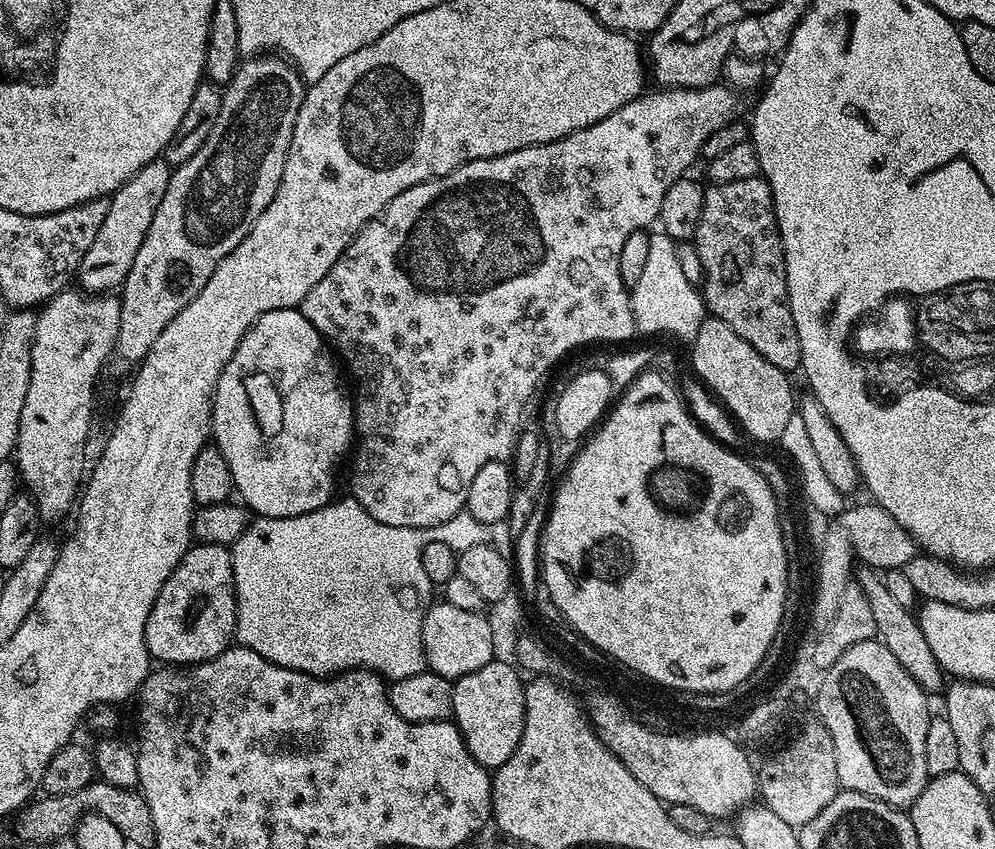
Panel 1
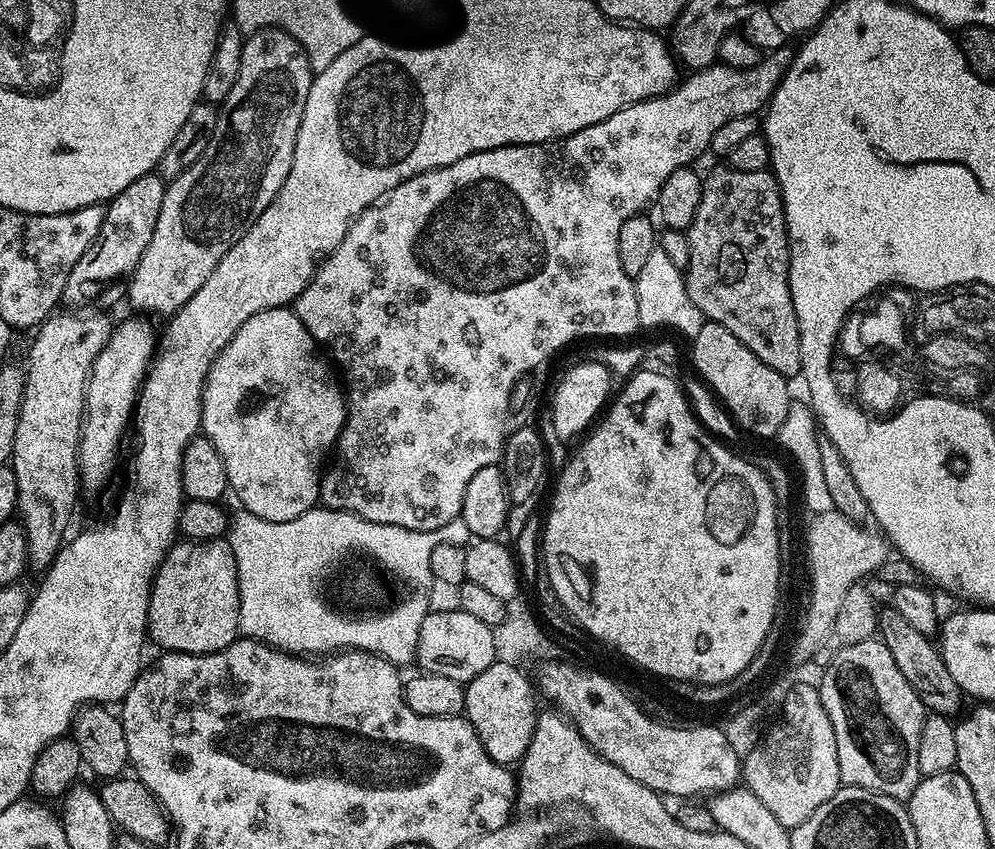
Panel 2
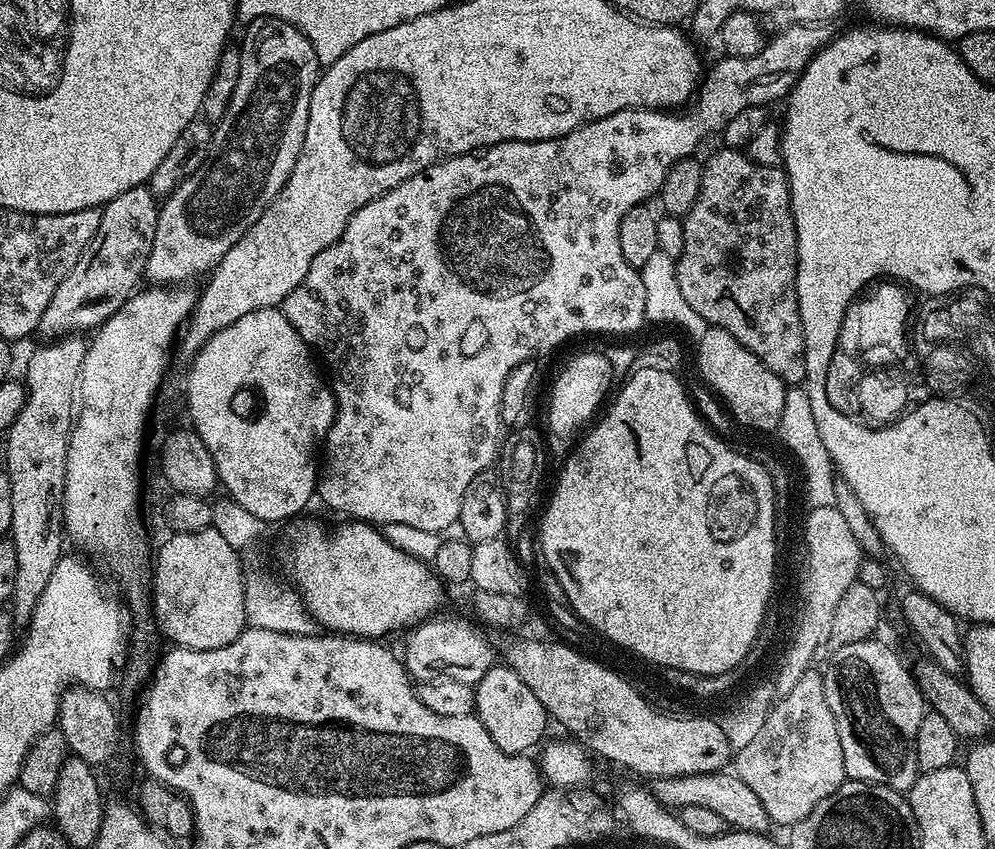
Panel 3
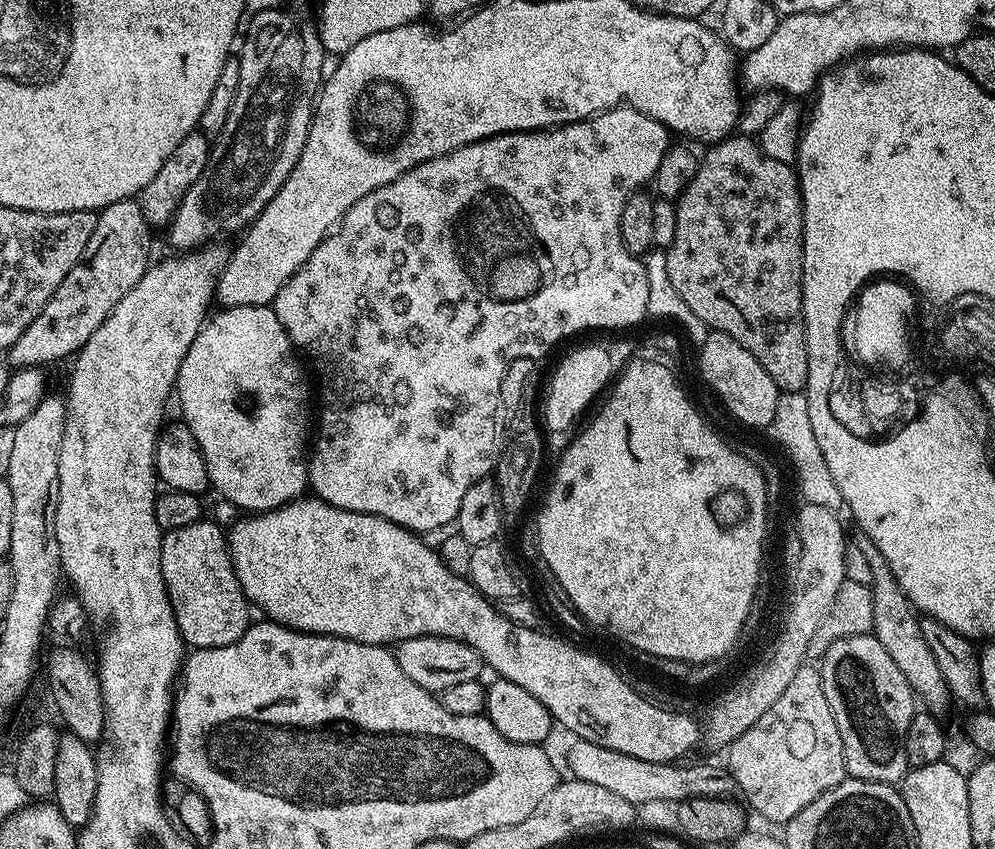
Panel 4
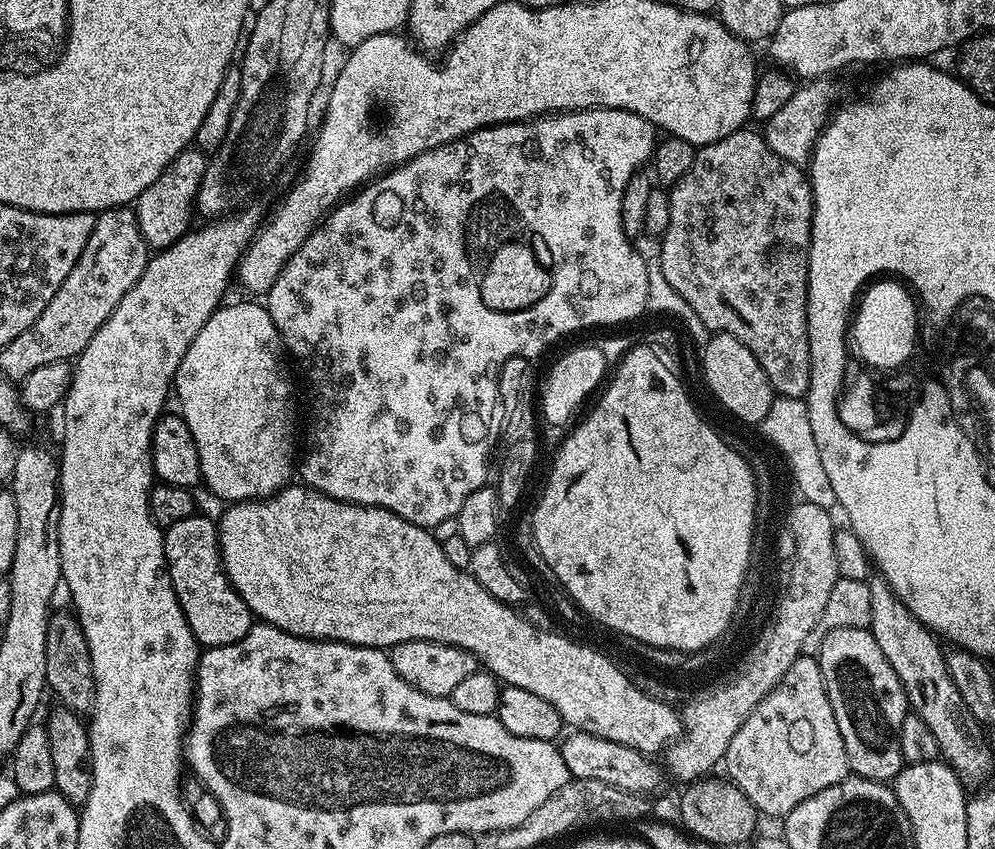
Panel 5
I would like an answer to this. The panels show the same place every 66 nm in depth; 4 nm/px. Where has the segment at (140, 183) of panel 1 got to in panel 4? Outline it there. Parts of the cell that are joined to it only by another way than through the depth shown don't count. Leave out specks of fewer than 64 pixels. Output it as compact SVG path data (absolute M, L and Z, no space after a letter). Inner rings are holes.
M139 199L119 200L101 208L98 213L98 226L94 226L94 234L90 234L90 242L86 242L86 250L80 263L74 266L74 270L70 270L70 274L66 274L66 278L62 278L62 286L54 290L42 314L38 314L38 318L34 318L34 322L30 322L30 326L26 326L24 333L7 349L7 359L13 365L34 368L48 366L51 360L60 360L63 356L75 357L76 353L86 346L90 334L94 334L94 330L102 326L102 322L111 314L114 306L118 306L118 302L122 302L122 298L130 294L138 278L142 278L142 274L148 271L153 259L152 235L153 229L146 222L146 214L142 212Z

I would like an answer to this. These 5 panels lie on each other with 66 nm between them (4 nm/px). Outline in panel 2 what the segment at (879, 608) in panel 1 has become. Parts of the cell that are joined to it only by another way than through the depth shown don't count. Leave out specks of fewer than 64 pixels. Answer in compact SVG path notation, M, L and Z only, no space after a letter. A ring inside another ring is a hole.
M887 606L887 608L881 607L878 612L878 636L883 640L886 650L890 650L890 658L894 658L894 666L902 670L902 678L910 682L914 694L918 694L918 698L929 713L949 718L961 715L966 697L961 692L958 682L954 682L950 670L946 670L939 647L934 643L931 635L914 630L910 622L906 622L896 608Z

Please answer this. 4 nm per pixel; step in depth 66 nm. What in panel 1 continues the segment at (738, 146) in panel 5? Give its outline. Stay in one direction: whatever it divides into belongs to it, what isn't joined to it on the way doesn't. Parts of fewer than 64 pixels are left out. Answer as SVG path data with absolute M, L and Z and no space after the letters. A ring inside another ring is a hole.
M760 176L742 178L742 182L726 182L705 187L702 218L694 237L698 257L704 267L702 295L704 307L715 319L726 322L738 334L746 338L766 362L778 366L789 374L800 368L802 346L798 342L798 330L794 326L794 314L788 301L784 247L776 225L770 186Z

